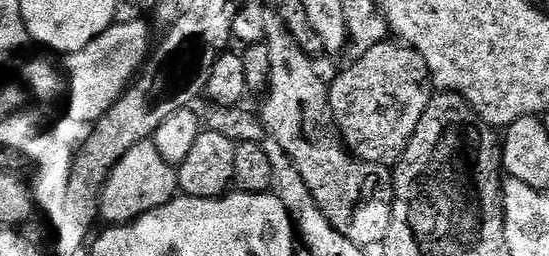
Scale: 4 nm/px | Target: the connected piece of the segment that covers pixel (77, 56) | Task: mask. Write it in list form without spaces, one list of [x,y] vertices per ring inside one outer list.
[[[145,20],[135,22],[114,22],[99,38],[95,38],[83,50],[60,57],[61,68],[53,60],[30,59],[24,65],[25,88],[34,96],[34,101],[57,100],[61,96],[61,72],[65,75],[65,100],[69,103],[69,116],[77,124],[92,126],[97,123],[125,89],[133,83],[151,55],[149,28]]]

